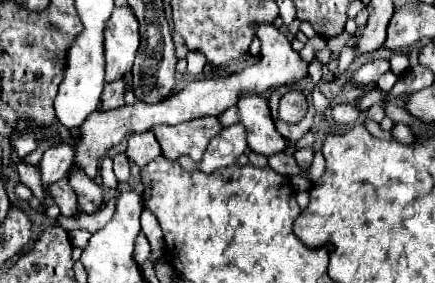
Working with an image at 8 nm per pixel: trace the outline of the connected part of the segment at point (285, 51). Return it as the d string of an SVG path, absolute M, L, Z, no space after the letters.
M261 24L257 28L257 36L261 40L260 58L247 66L241 72L235 72L231 76L225 78L209 78L209 80L195 80L189 82L183 90L173 92L167 100L161 100L157 104L147 104L147 102L137 102L133 106L121 106L121 108L113 108L107 112L93 112L81 126L81 144L75 146L75 164L81 166L87 176L95 178L97 170L99 170L99 160L103 158L103 154L113 148L115 144L119 144L127 134L133 132L147 132L157 124L181 124L199 116L219 116L221 112L225 112L227 108L231 108L233 104L237 104L237 100L245 94L263 94L267 90L285 86L285 84L297 84L301 80L305 80L309 76L307 72L307 62L301 58L301 54L297 50L291 48L291 42L287 40L285 34L281 34L273 24Z

